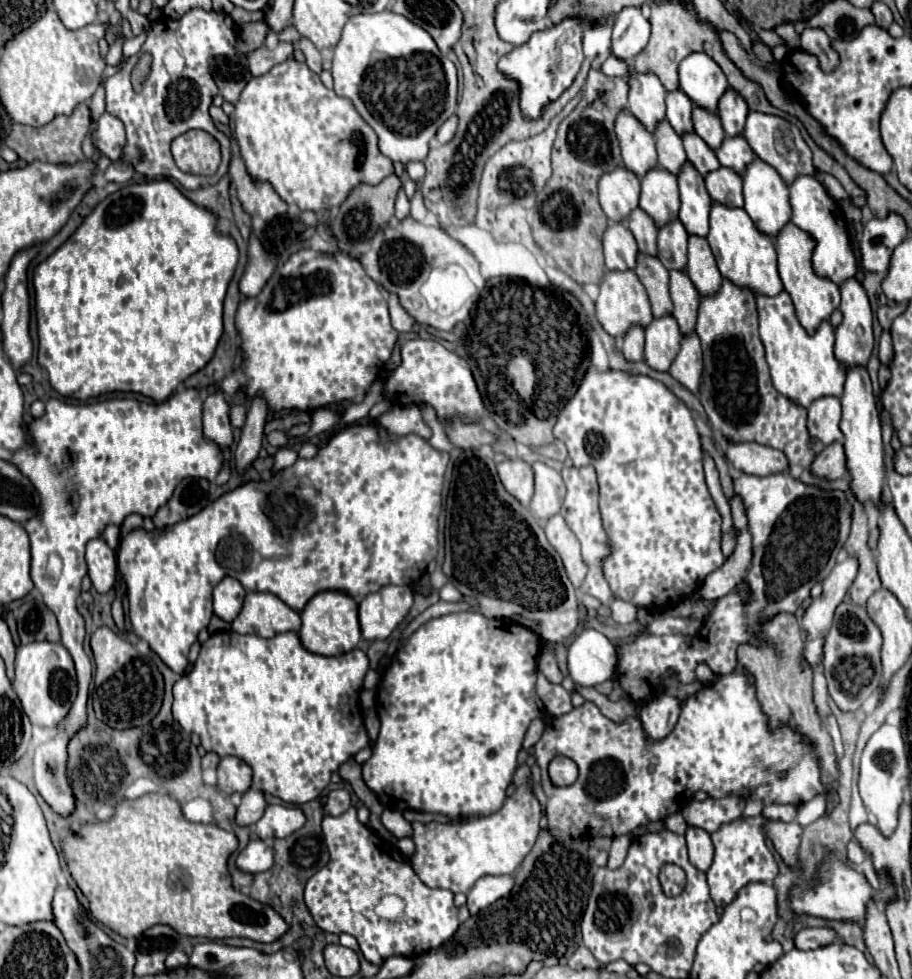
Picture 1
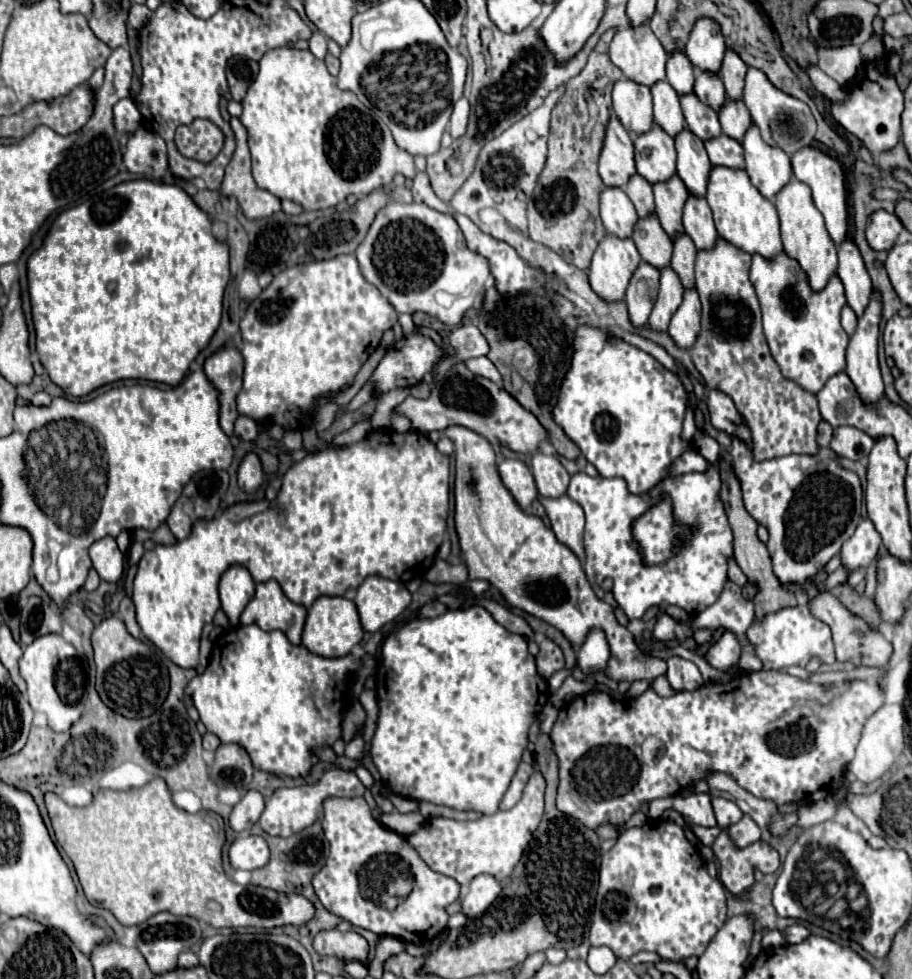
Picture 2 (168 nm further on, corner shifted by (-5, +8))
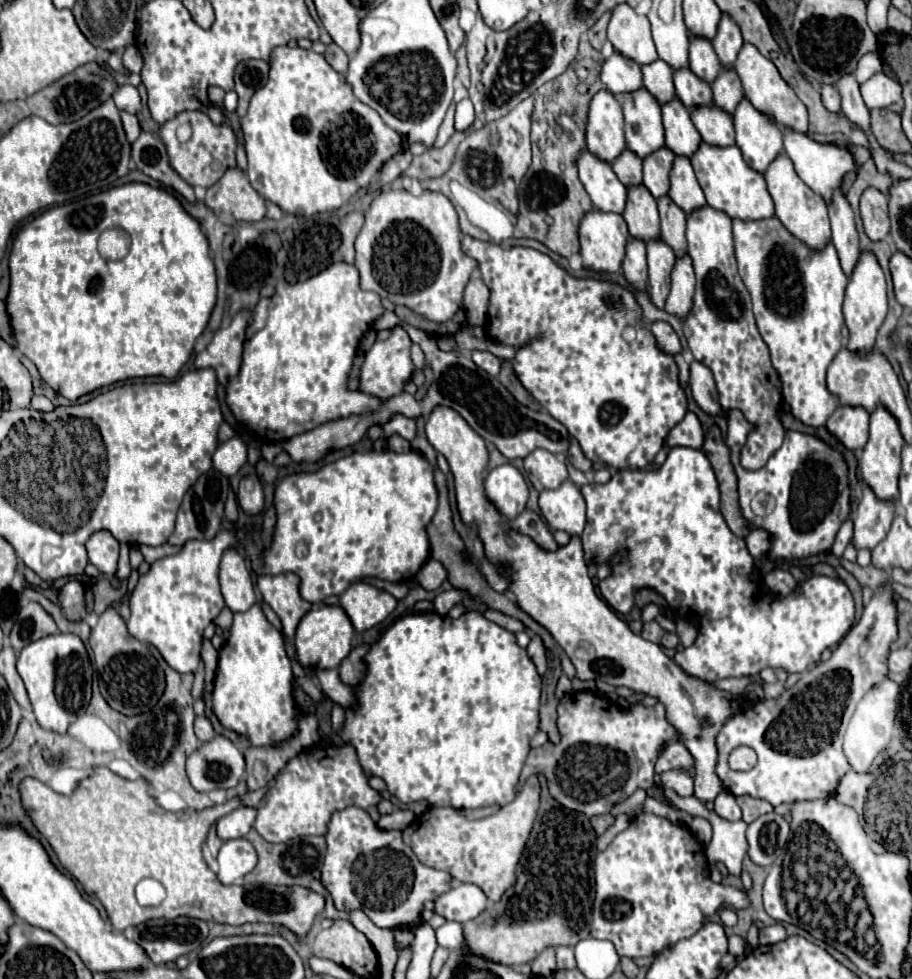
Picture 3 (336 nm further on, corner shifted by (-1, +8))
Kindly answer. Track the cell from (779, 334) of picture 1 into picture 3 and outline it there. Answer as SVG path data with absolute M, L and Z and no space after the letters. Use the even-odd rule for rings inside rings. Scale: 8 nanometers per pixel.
M770 216L768 220L748 220L748 222L732 220L732 234L738 272L744 286L750 292L756 324L764 342L770 348L772 366L780 374L784 400L790 404L792 416L802 424L812 428L824 426L832 412L838 408L836 396L832 396L832 392L828 392L826 388L826 370L844 344L840 330L844 326L842 302L848 278L840 268L836 248L832 242L828 242L822 250L808 248L800 238L792 236L792 232L788 232L784 224L776 220L776 216Z

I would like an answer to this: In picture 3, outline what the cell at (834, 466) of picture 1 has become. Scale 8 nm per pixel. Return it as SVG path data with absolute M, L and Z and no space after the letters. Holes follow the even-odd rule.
M838 406L826 426L846 448L860 450L868 442L868 418L860 406Z

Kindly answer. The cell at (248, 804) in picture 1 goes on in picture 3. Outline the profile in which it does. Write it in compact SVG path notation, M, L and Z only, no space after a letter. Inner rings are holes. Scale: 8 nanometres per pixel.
M240 806L216 822L216 834L224 842L234 840L234 838L244 838L248 830L252 828L254 820L256 820L256 810Z

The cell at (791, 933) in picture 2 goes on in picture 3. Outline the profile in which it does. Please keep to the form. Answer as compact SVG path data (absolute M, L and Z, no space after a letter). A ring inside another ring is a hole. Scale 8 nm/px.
M774 924L774 926L764 926L760 930L760 936L758 936L758 942L760 944L778 944L786 938L786 930L782 924Z

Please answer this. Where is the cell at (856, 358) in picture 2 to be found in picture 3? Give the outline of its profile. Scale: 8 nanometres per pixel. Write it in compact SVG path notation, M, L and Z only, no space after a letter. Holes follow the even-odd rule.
M860 250L858 262L848 278L846 286L846 298L844 298L844 318L846 326L850 328L850 338L848 338L848 348L850 350L862 350L868 352L874 348L876 332L882 326L888 310L888 300L886 300L886 278L884 272L876 260L876 256L868 250Z

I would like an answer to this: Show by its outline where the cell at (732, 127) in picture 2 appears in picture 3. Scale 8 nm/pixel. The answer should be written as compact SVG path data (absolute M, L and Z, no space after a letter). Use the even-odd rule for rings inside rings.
M722 68L716 80L712 82L714 92L714 104L728 114L734 112L736 104L742 100L742 82L734 68Z

